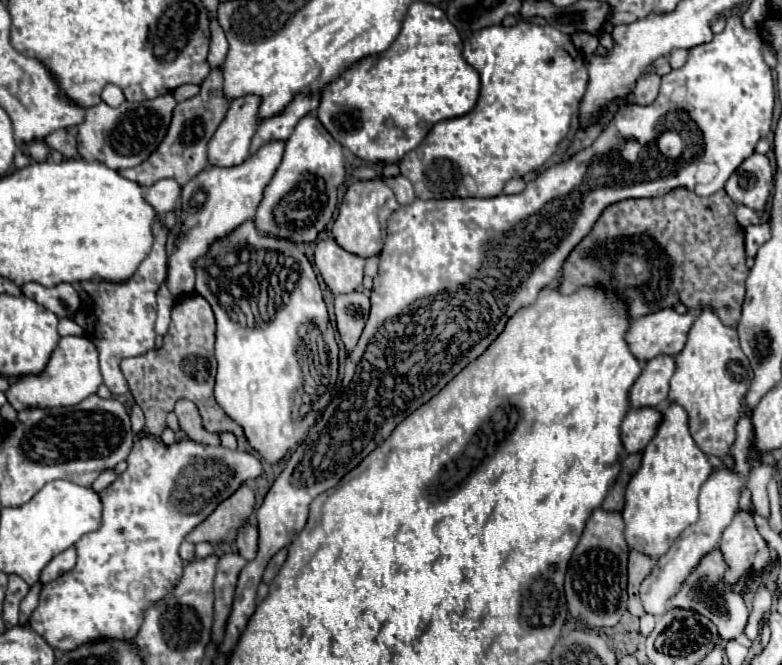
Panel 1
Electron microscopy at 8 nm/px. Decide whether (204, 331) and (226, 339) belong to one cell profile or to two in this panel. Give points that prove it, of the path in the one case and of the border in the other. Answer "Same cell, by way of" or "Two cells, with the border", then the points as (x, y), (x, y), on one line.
Two cells, with the border (198, 293), (209, 302), (216, 318), (214, 355), (218, 368), (215, 378), (214, 397), (217, 404), (224, 410), (224, 413), (233, 419)

